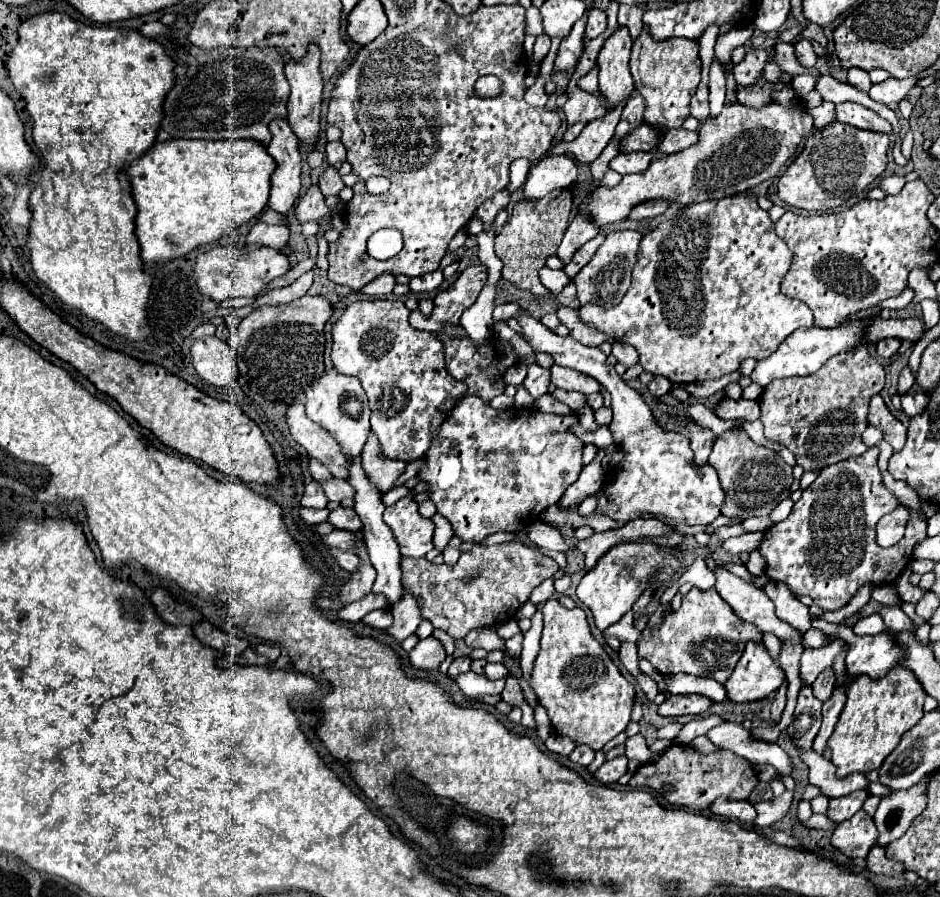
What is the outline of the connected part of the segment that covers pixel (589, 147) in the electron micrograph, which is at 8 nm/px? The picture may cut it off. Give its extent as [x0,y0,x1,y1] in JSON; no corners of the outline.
[563,99,628,163]

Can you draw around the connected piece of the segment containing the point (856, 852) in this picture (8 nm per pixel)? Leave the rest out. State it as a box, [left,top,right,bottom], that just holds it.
[831,809,877,857]

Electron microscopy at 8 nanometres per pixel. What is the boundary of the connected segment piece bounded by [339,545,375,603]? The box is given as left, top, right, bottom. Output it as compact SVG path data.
M361 545L357 551L355 551L361 559L363 559L363 565L359 571L355 571L351 575L351 579L341 587L341 601L343 603L351 603L351 601L357 601L361 599L365 593L371 591L371 585L375 581L375 569L371 567L369 563L369 555L367 555L367 549Z

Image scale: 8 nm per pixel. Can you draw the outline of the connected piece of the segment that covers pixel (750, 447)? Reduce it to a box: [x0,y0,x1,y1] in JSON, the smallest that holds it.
[709,429,793,521]

